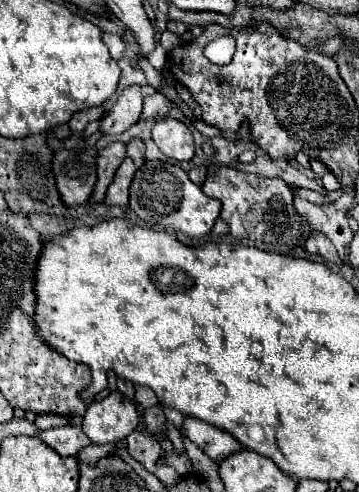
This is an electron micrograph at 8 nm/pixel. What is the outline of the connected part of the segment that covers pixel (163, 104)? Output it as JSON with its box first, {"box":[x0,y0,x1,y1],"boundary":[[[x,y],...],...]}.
{"box":[142,94,178,118],"boundary":[[[152,94],[144,100],[144,110],[142,110],[142,118],[152,118],[152,116],[166,116],[170,112],[170,108],[178,108],[178,104],[170,102],[166,96],[162,94]]]}

